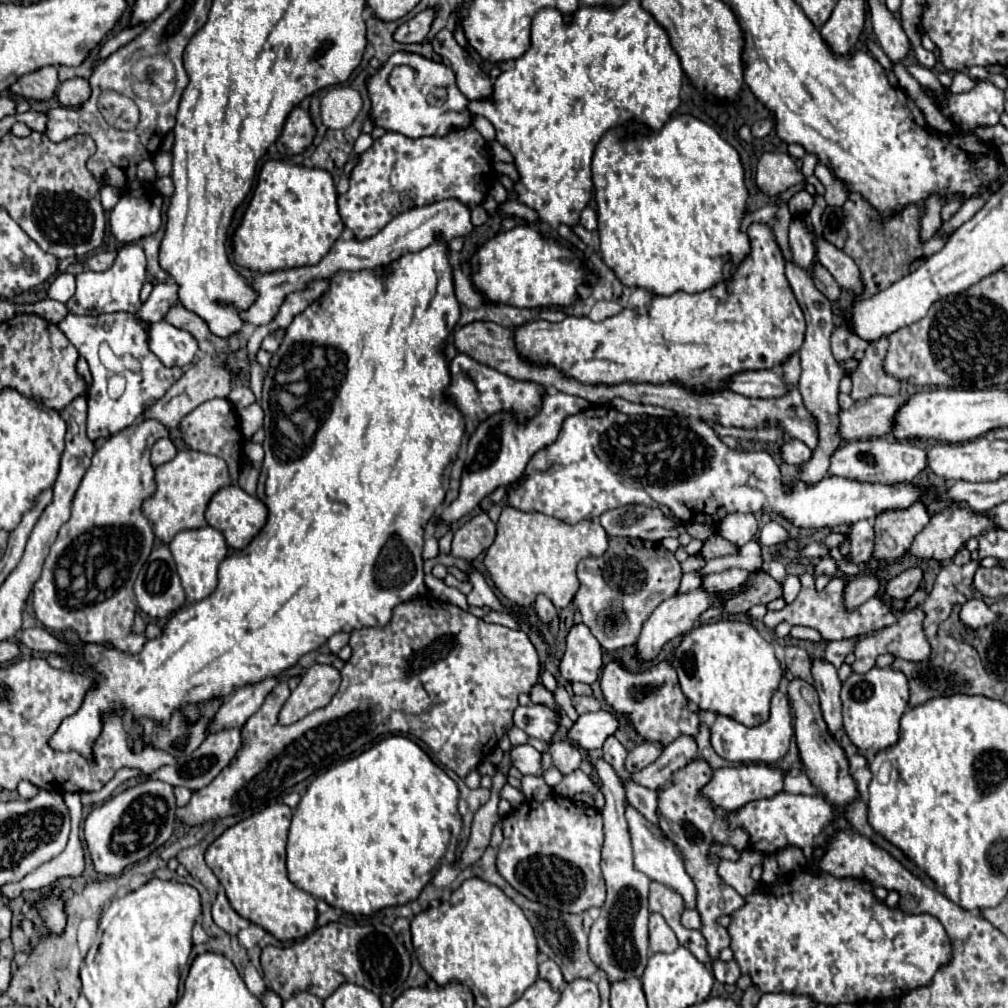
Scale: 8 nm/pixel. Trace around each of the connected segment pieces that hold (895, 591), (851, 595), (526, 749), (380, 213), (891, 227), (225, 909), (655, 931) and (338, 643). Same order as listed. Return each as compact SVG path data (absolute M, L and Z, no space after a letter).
M918 566L914 568L908 568L904 570L902 574L898 574L894 580L890 580L886 584L886 594L892 598L892 600L900 600L900 598L908 598L912 596L918 588L920 588L920 582L922 582L922 570Z
M876 574L850 578L848 588L846 588L846 606L850 606L850 610L858 608L862 602L876 596L878 588L880 588L880 580Z
M530 744L514 746L514 748L512 748L512 766L516 766L522 774L540 776L540 774L542 774L540 752L538 752L536 748L532 748Z
M474 128L456 130L444 138L432 136L432 138L416 138L416 140L410 140L398 132L386 132L382 138L374 140L372 148L362 154L358 166L352 170L350 190L338 198L340 216L344 224L356 234L356 238L363 240L370 238L370 234L378 234L378 230L382 230L390 222L390 218L394 218L394 214L402 214L402 210L406 210L406 202L418 208L442 198L462 198L462 202L470 202L470 206L478 206L488 192L486 174L488 170L492 170L490 160L492 160L490 150L484 138Z
M850 194L842 210L844 210L844 228L848 230L844 252L858 264L862 280L864 280L864 292L854 300L870 298L878 294L880 290L892 286L898 278L904 278L906 274L914 272L918 266L922 266L926 258L930 258L930 254L936 254L938 250L942 250L942 246L948 240L936 234L926 244L918 242L920 210L916 206L906 206L900 214L892 216L884 224L880 224L880 218L874 212L874 208L866 200L862 200L862 196L858 194Z
M224 890L218 892L216 902L212 904L212 918L214 922L228 934L238 934L242 928L246 928L250 922L246 918L242 918L228 902Z
M650 914L650 952L674 952L678 948L674 930L660 914Z
M338 632L338 634L332 634L330 638L328 638L328 642L326 642L326 646L334 652L334 654L338 654L346 644L348 644L348 634L346 632Z

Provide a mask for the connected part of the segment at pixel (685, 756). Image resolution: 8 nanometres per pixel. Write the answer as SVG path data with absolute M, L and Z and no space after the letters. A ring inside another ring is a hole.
M680 736L664 748L664 752L660 754L660 758L656 762L646 766L646 770L632 774L632 778L638 780L642 786L648 786L646 780L656 780L656 788L660 788L666 784L666 778L670 778L670 774L674 770L686 766L686 762L690 762L690 758L696 758L696 754L698 754L696 738Z

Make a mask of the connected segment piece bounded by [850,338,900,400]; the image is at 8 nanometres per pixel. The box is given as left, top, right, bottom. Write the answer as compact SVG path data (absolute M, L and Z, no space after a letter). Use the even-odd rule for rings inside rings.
M880 338L870 342L870 346L866 348L866 356L862 358L862 362L858 364L858 368L852 372L852 398L854 400L862 400L862 398L870 398L876 394L888 394L894 396L900 392L900 380L896 376L890 376L882 362L886 358L886 350L888 350L888 340Z

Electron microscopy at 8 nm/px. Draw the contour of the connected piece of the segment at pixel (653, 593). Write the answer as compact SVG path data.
M610 538L610 546L602 556L590 556L578 564L578 580L580 590L574 596L574 606L600 646L612 652L632 646L654 606L678 592L682 566L660 542Z

